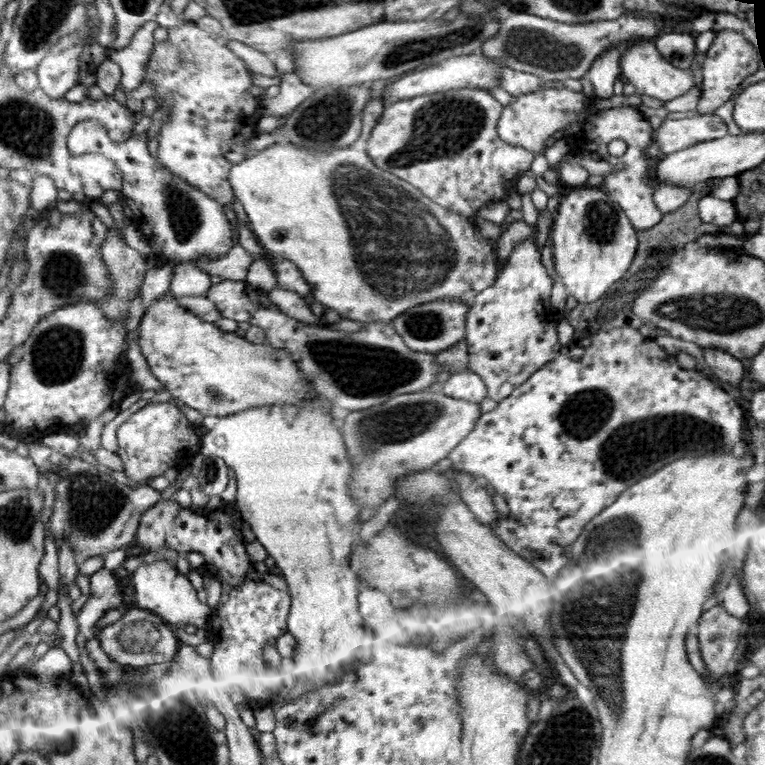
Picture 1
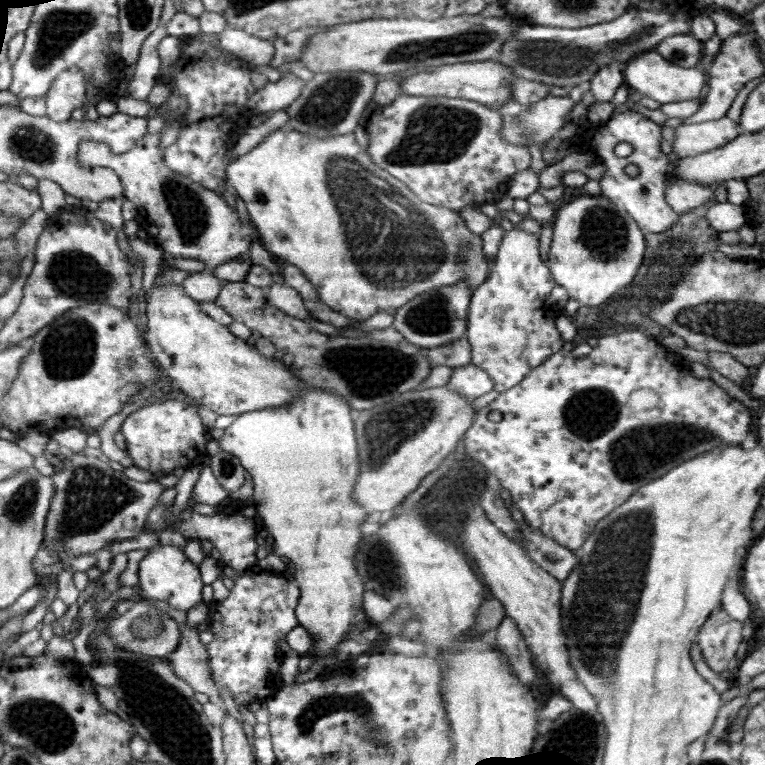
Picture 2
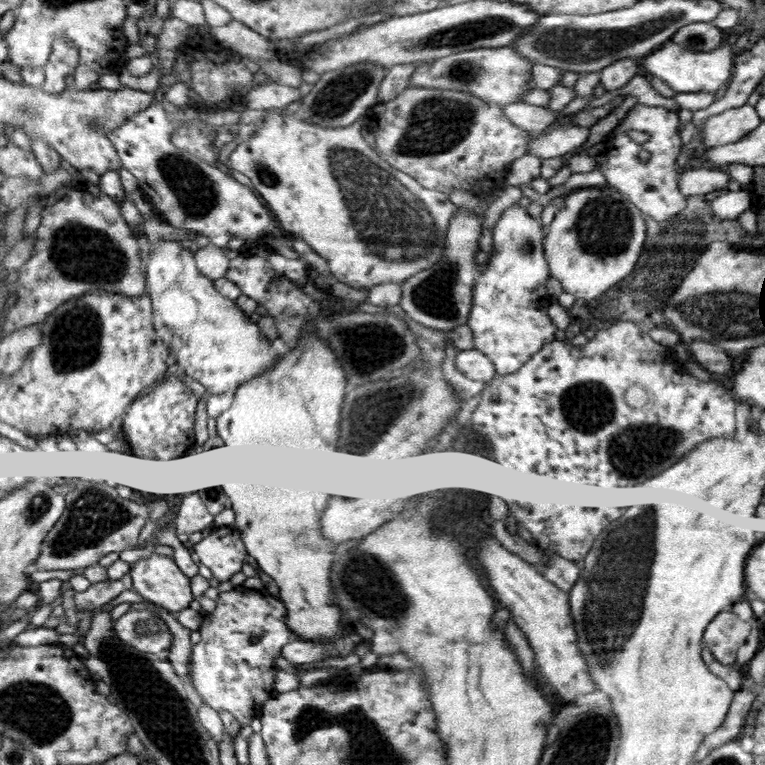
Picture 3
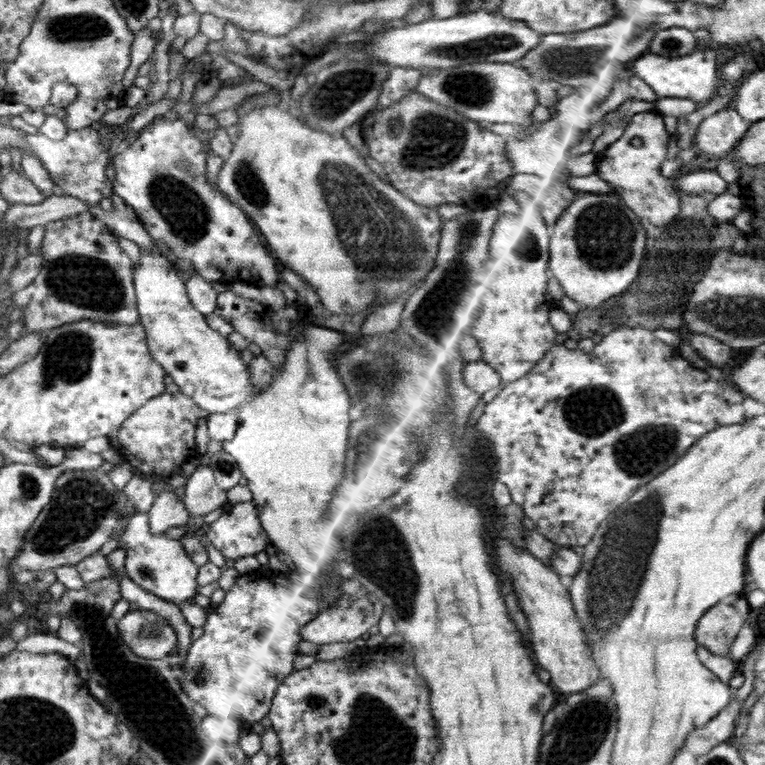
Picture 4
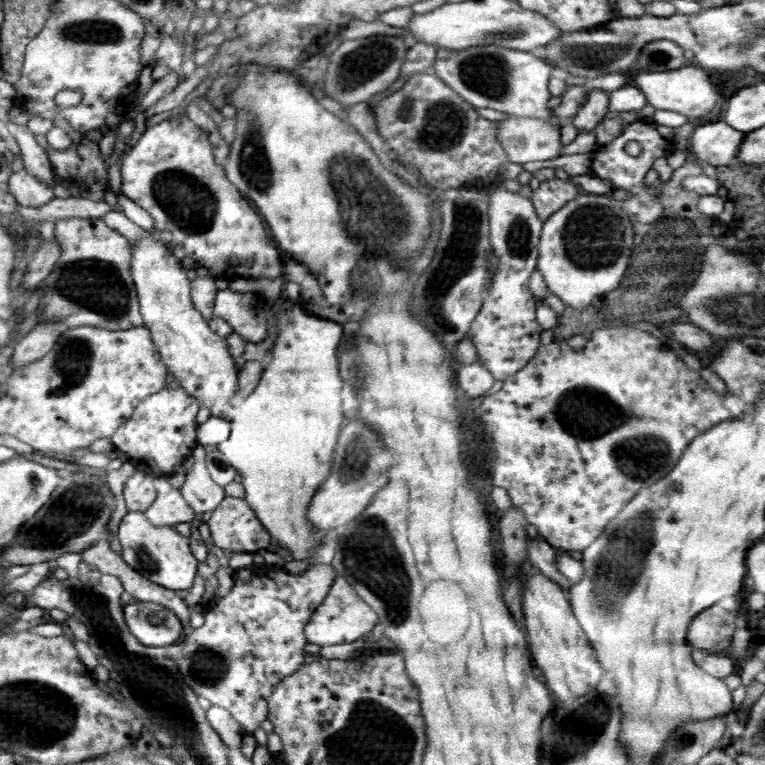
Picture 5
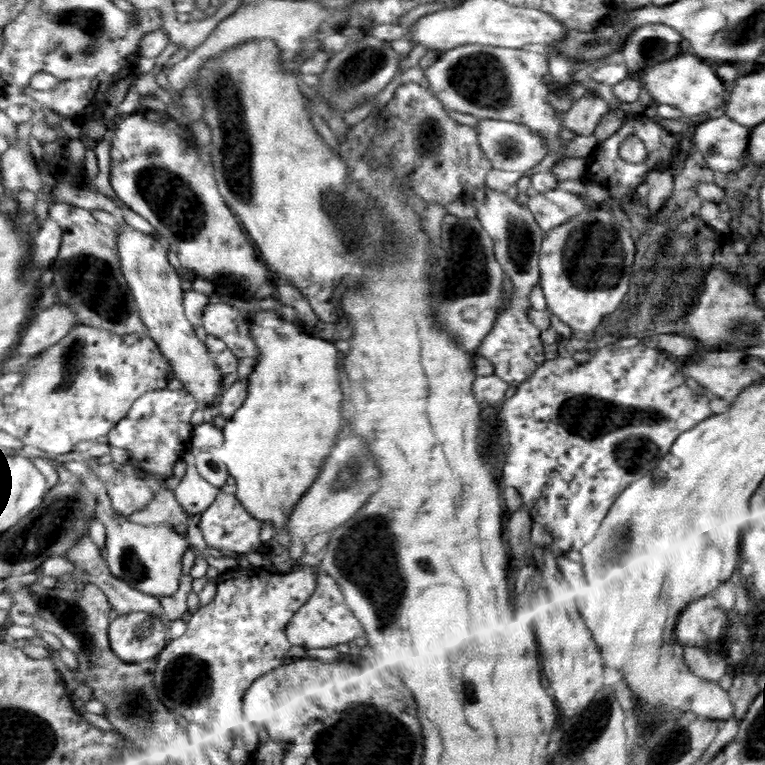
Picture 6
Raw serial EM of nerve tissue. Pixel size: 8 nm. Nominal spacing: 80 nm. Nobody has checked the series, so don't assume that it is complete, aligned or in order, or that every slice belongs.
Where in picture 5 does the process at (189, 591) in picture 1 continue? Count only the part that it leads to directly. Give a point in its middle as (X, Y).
(160, 554)

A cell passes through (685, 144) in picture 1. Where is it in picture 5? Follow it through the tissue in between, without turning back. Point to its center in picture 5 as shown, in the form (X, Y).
(717, 143)

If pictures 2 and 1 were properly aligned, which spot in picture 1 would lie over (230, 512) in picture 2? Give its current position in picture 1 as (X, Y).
(216, 514)

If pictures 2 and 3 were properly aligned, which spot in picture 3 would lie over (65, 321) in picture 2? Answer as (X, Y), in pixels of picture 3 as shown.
(69, 305)

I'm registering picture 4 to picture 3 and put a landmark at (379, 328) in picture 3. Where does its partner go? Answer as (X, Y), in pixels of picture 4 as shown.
(375, 358)

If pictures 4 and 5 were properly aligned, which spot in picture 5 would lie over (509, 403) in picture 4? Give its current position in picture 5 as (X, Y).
(502, 403)

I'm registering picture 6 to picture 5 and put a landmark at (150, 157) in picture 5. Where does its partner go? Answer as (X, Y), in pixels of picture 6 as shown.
(134, 155)

